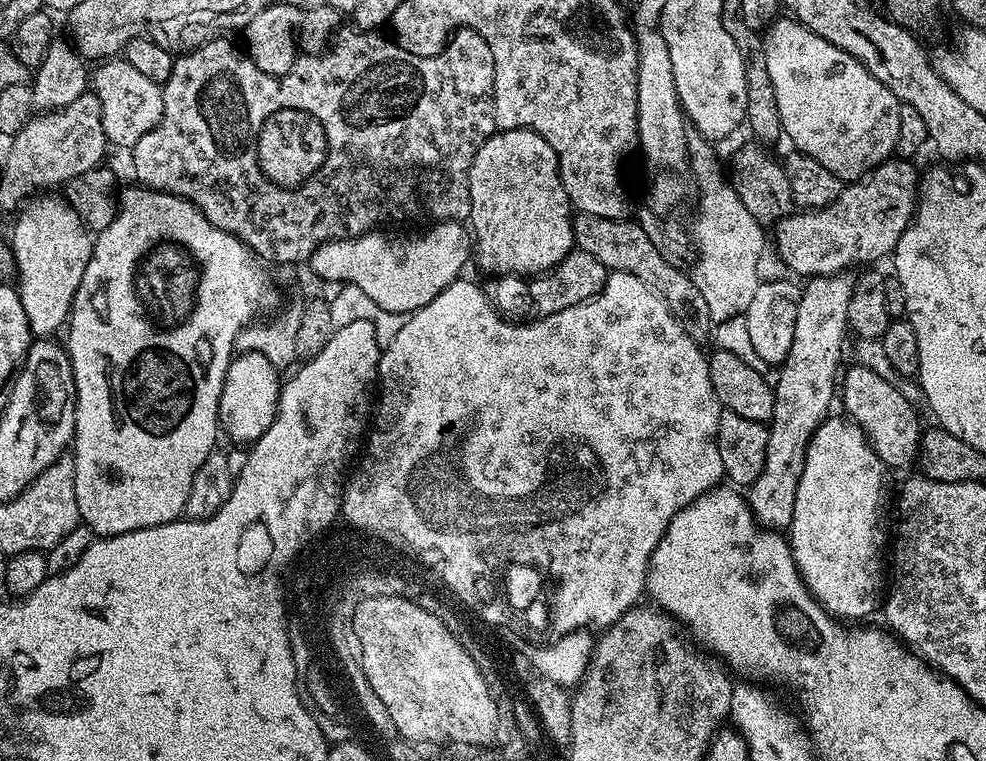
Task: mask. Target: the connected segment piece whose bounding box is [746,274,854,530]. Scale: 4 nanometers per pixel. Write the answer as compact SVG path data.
M848 274L814 276L800 293L798 318L794 318L794 342L790 342L790 354L786 354L774 379L774 410L766 424L766 466L762 466L762 474L758 474L746 492L752 515L765 530L784 530L792 523L794 494L798 490L798 478L802 478L808 443L820 423L829 419L832 399L835 396L837 399L840 355L844 352L844 335L847 337L850 332L848 307L853 283L853 277Z

